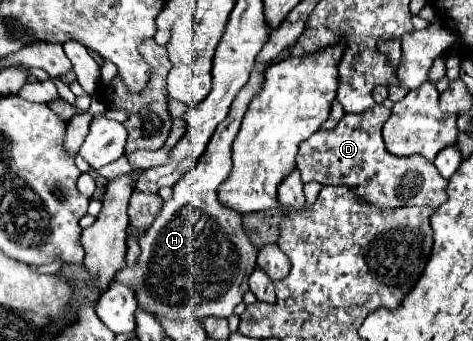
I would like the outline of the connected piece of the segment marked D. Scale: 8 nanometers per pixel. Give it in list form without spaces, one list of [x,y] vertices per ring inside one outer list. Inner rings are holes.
[[[374,105],[366,113],[346,113],[342,121],[330,131],[318,131],[308,141],[300,143],[296,167],[302,183],[316,181],[320,185],[348,185],[360,201],[376,205],[378,209],[396,209],[412,205],[428,205],[436,209],[446,201],[446,179],[438,173],[434,163],[424,157],[396,157],[386,151],[382,141],[382,125],[390,111],[384,105]]]

